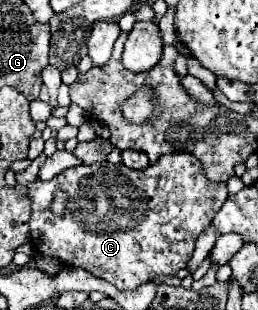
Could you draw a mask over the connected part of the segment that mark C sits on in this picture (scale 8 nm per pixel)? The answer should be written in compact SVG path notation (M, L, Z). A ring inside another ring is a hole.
M172 153L172 155L160 157L156 161L156 165L148 165L148 169L142 169L142 171L134 171L134 169L128 169L124 163L110 163L110 161L104 161L100 165L78 165L78 167L72 167L72 169L66 169L66 171L58 173L50 181L40 181L38 179L36 183L28 185L28 197L32 199L32 217L30 217L32 245L34 245L34 249L40 255L54 257L54 259L58 259L58 261L62 261L66 265L86 269L88 273L92 273L92 275L96 275L96 277L112 283L120 291L132 291L132 289L140 287L142 283L152 281L156 275L176 275L180 269L184 269L188 265L198 235L210 225L210 221L216 215L216 211L228 199L228 189L226 189L226 183L216 183L216 181L210 181L208 177L204 177L204 167L200 165L200 161L194 155L190 155L190 153ZM56 191L68 193L68 209L64 209L62 217L58 217L58 215L52 213L52 201L54 201L54 193Z

